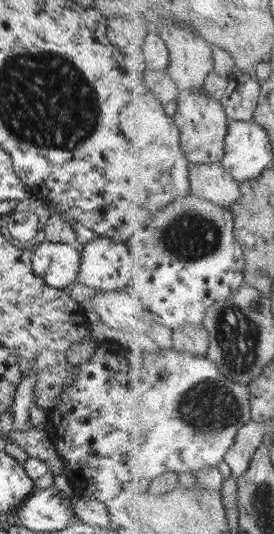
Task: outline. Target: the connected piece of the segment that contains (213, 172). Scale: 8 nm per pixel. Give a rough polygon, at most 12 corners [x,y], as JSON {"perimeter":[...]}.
{"perimeter":[[190,162],[191,193],[228,208],[240,182],[222,162]]}

